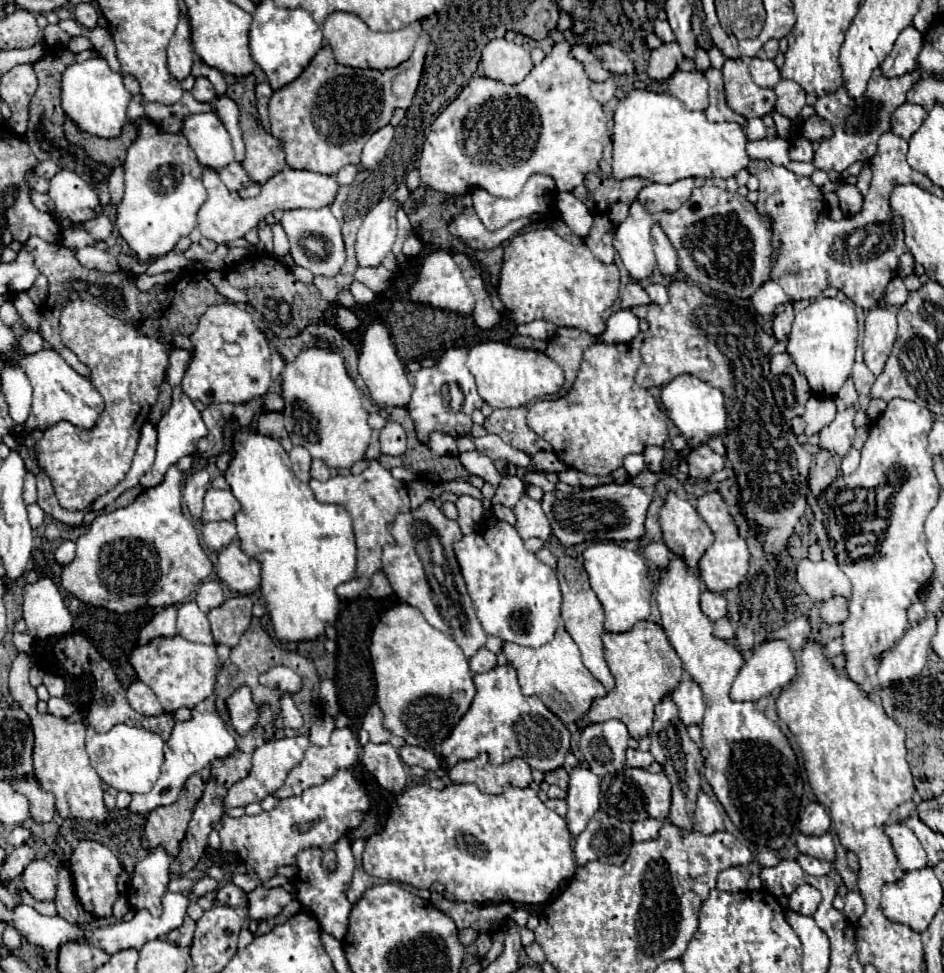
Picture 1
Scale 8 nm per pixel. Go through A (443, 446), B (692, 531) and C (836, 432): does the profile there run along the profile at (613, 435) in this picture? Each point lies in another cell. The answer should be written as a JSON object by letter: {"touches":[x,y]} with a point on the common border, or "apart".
{"A":"apart","B":"apart","C":"apart"}

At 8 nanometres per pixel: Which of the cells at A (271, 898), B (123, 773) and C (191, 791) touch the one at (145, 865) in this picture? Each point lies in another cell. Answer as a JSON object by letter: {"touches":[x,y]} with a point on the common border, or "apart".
{"A":"apart","B":"apart","C":{"touches":[164,848]}}

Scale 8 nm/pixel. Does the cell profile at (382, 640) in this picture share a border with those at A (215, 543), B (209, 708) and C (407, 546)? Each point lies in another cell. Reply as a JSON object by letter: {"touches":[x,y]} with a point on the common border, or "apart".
{"A":"apart","B":"apart","C":{"touches":[437,628]}}

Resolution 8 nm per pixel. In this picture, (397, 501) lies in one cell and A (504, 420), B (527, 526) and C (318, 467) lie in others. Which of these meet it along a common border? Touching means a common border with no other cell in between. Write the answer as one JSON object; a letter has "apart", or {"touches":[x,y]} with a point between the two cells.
{"A":"apart","B":"apart","C":{"touches":[322,480]}}

